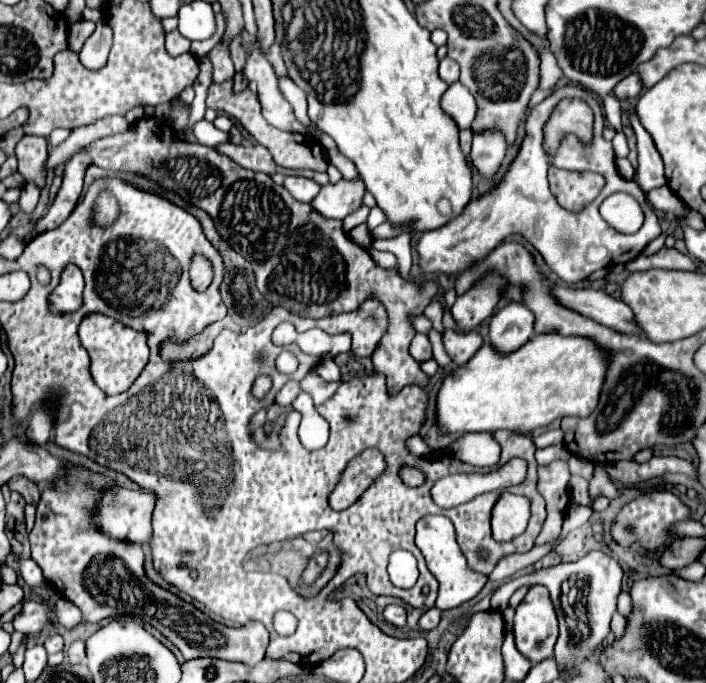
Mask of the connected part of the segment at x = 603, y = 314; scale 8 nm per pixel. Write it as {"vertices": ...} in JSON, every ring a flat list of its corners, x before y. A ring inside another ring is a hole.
{"vertices":[[554,285,552,297,566,309,572,309,614,331,630,333,630,335,642,333,640,327,636,327,634,323,634,315,630,307,612,295,606,295,596,289,572,289,572,287]]}

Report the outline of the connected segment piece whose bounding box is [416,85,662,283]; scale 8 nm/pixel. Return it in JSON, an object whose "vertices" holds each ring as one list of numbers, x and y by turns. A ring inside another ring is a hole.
{"vertices":[[564,87,556,89,550,97,546,97,540,105,536,105,524,119,526,135,522,139,522,145,512,159,504,179,492,187,488,193,472,199,464,213,450,221,448,225,428,231,418,239,416,253,420,259,420,271,426,273,444,273,444,275,458,275,466,271,468,267,476,265,480,259,484,259,492,249,496,249,510,233,518,233,526,237,544,257,546,265,566,283,578,283,584,281,594,271,608,267,608,265,624,265,632,259,636,259,642,249,656,239,662,229,660,223,656,223,654,209,650,209,650,203,646,199,646,193,632,181,626,181,620,177,616,163,614,163,614,149,612,143,604,141,602,129,604,129,604,113,598,101,592,97,590,91,582,87],[566,97,586,97,586,103,594,111,594,135,590,143,582,143,574,135,566,135,560,141,560,147,554,157,550,157,544,151,544,125,550,119,554,107,558,101],[550,165,558,169,578,169,578,171,596,171,604,175,606,185,600,191,600,195,588,203,582,211,574,213,558,205,554,195,548,189,548,169],[624,191,630,193,636,201,640,201,640,207,646,215,644,225,636,231,636,235,624,235,618,233,614,227,610,227,598,213,600,203,616,193]]}

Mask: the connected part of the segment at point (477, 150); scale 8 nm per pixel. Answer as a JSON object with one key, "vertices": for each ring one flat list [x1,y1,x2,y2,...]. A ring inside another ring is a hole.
{"vertices":[[476,131,470,151,472,165,484,175,492,177,506,153,506,139,502,131]]}

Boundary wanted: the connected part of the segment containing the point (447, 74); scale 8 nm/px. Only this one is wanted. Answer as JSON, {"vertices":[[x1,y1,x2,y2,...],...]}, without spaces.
{"vertices":[[444,57,444,59,440,61,440,79,446,81,448,85,452,85,452,83,458,81,458,77,460,77,460,67,458,67,458,63,452,61,452,59,448,59,448,57]]}

